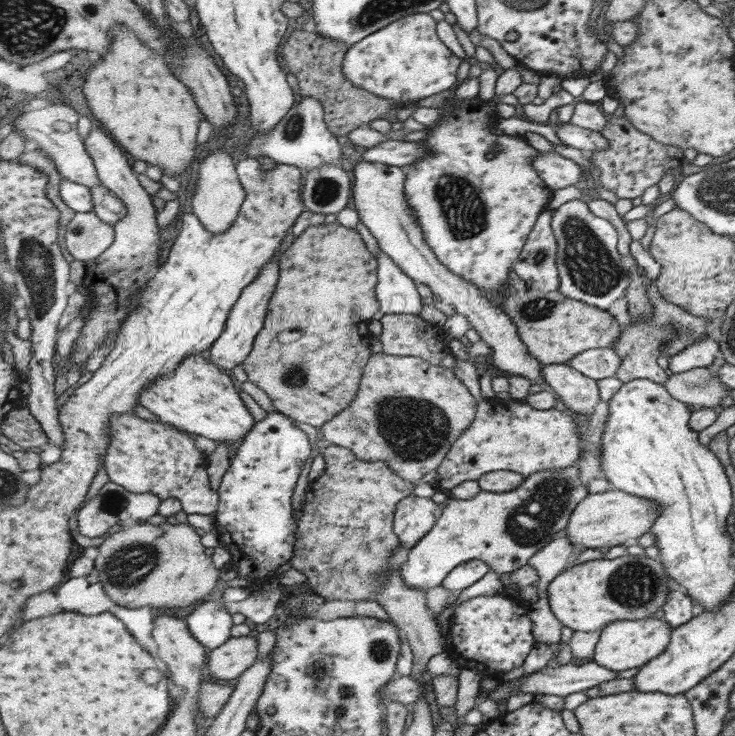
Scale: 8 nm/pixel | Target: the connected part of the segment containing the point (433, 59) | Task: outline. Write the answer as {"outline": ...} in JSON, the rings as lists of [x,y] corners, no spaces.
{"outline":[[[419,13],[396,20],[350,47],[344,58],[343,71],[355,86],[403,103],[407,100],[423,100],[453,88],[457,84],[457,70],[461,62],[462,58],[455,56],[437,36],[435,18],[428,13]]]}

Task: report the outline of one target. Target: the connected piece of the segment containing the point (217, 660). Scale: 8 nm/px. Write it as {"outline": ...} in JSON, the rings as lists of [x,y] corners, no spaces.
{"outline":[[[231,637],[223,646],[209,652],[208,669],[215,679],[238,679],[252,669],[260,657],[258,637]]]}

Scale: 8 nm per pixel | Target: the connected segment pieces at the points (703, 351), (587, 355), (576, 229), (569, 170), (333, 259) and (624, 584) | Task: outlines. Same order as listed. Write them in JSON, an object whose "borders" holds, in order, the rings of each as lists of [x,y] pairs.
{"borders":[[[[705,335],[693,340],[681,352],[664,360],[664,366],[672,373],[684,372],[696,367],[707,367],[711,365],[717,351],[717,342]]],[[[594,348],[578,354],[567,364],[573,366],[575,370],[588,375],[589,378],[601,380],[601,378],[611,378],[617,374],[621,368],[623,357],[613,348]]],[[[571,200],[553,210],[553,225],[558,242],[557,264],[560,269],[560,291],[573,300],[609,310],[611,304],[627,297],[630,268],[617,250],[619,234],[605,218],[596,216],[583,200]]],[[[540,152],[533,164],[551,190],[579,187],[584,183],[584,170],[581,166],[555,152]]],[[[338,220],[331,224],[321,224],[310,226],[302,236],[296,238],[291,246],[282,254],[280,258],[280,281],[276,286],[276,292],[272,296],[272,302],[268,306],[268,318],[266,319],[264,328],[261,329],[259,336],[256,338],[256,344],[252,353],[247,360],[241,364],[247,372],[247,380],[253,381],[257,386],[267,391],[271,397],[275,408],[281,413],[294,418],[296,421],[311,424],[317,428],[329,422],[333,417],[343,412],[352,404],[360,388],[360,380],[364,376],[364,368],[371,359],[369,351],[369,343],[375,338],[367,330],[369,323],[373,322],[373,316],[377,312],[381,312],[381,305],[377,298],[377,285],[380,281],[378,277],[378,258],[369,252],[369,248],[365,246],[361,234],[356,229],[352,229],[340,224]]],[[[644,554],[639,556],[625,555],[606,560],[597,559],[584,562],[566,569],[549,585],[547,592],[551,610],[556,617],[573,631],[593,632],[601,631],[608,624],[619,620],[641,620],[649,618],[659,612],[668,600],[669,575],[665,574],[664,566],[658,558],[651,559]]]]}

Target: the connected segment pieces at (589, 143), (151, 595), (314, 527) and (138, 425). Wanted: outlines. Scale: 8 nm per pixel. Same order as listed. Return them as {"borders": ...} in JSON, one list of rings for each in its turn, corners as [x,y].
{"borders":[[[[573,123],[557,124],[557,136],[563,144],[577,148],[584,153],[605,150],[610,147],[610,140],[602,132],[597,132]]],[[[136,522],[116,529],[98,547],[94,568],[109,596],[125,606],[164,608],[173,614],[195,602],[203,602],[219,582],[219,569],[201,542],[199,532],[188,523]]],[[[329,444],[323,453],[325,463],[324,473],[316,480],[310,482],[310,485],[306,492],[306,500],[303,504],[302,511],[303,516],[300,517],[299,527],[300,533],[296,536],[298,547],[296,553],[290,564],[293,568],[301,572],[301,577],[308,578],[312,585],[312,590],[316,594],[323,596],[327,600],[369,600],[375,599],[378,592],[386,585],[386,580],[390,577],[391,558],[393,558],[393,552],[400,544],[400,538],[395,531],[396,510],[402,500],[405,500],[408,496],[413,494],[416,483],[405,480],[401,475],[397,474],[392,467],[382,461],[377,462],[365,462],[364,459],[359,459],[351,449]]],[[[126,412],[125,414],[114,414],[112,416],[112,419],[110,420],[110,449],[109,449],[109,452],[106,453],[106,463],[105,463],[105,469],[106,469],[109,480],[115,482],[115,484],[120,484],[121,486],[124,486],[127,490],[130,490],[130,491],[133,491],[133,492],[136,492],[139,494],[144,493],[144,492],[158,494],[160,496],[161,500],[165,500],[165,499],[168,499],[171,497],[179,498],[179,500],[181,500],[181,502],[182,502],[184,512],[187,513],[188,515],[190,515],[190,514],[206,514],[206,515],[214,515],[215,516],[215,514],[218,512],[218,506],[220,505],[220,493],[217,492],[216,490],[213,490],[213,488],[211,488],[211,482],[209,482],[209,473],[207,470],[207,457],[208,456],[205,456],[205,454],[203,454],[203,452],[201,452],[201,451],[197,451],[195,449],[195,442],[190,437],[183,435],[183,433],[181,433],[181,431],[179,431],[179,428],[177,428],[176,426],[172,426],[171,424],[167,424],[166,422],[162,422],[160,419],[159,419],[159,421],[161,423],[144,420],[143,418],[139,418],[139,416],[132,414],[132,412]]]]}

